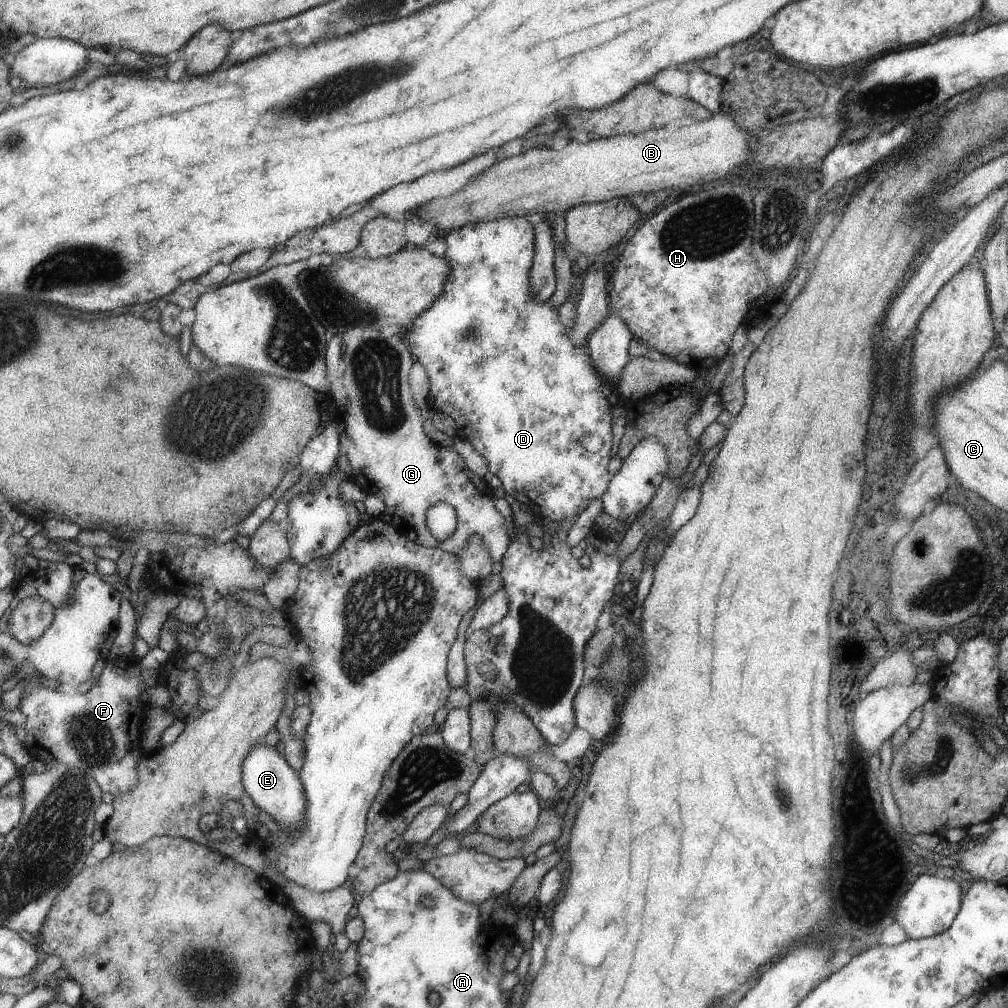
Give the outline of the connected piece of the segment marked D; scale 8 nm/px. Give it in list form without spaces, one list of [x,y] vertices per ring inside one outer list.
[[[504,217],[493,221],[469,222],[443,232],[446,249],[443,258],[448,262],[449,278],[439,296],[432,300],[429,306],[420,312],[408,325],[405,340],[409,343],[410,351],[416,356],[417,362],[423,366],[428,378],[428,393],[426,396],[433,408],[444,412],[456,424],[457,435],[466,438],[468,443],[487,461],[488,471],[497,476],[507,495],[531,499],[533,515],[549,520],[566,521],[577,518],[581,510],[595,498],[600,498],[608,488],[609,472],[607,462],[611,454],[611,410],[615,402],[619,401],[616,390],[595,375],[591,364],[591,357],[587,353],[586,343],[576,343],[569,336],[569,329],[559,320],[556,306],[547,299],[540,301],[531,294],[530,272],[533,260],[533,228],[525,218]]]

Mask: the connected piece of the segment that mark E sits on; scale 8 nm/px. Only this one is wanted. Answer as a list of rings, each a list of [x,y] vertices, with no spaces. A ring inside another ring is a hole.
[[[261,742],[252,747],[242,763],[242,780],[245,794],[258,810],[271,816],[281,829],[286,829],[287,833],[295,833],[304,824],[306,796],[298,771],[291,769],[275,748],[266,747]]]

